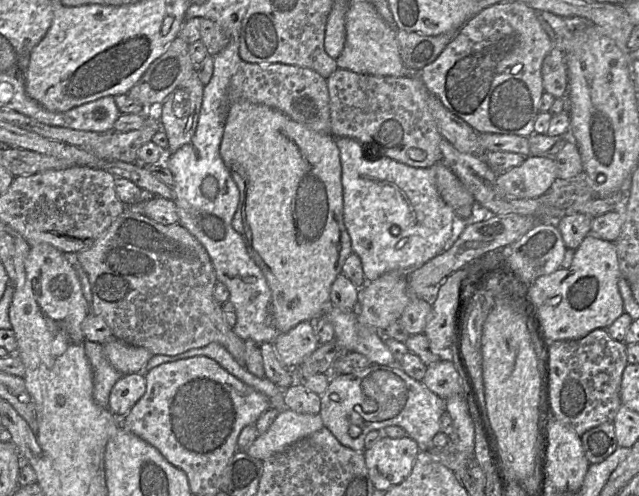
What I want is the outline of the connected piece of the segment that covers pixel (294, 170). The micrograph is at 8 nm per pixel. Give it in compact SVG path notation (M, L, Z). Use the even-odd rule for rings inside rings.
M237 101L228 105L224 133L220 143L220 156L229 169L239 190L239 203L232 220L233 228L241 234L247 251L264 274L271 291L275 325L278 333L285 333L302 321L314 322L323 315L330 302L330 289L336 277L342 272L346 258L352 253L351 238L343 218L343 186L339 149L332 134L319 133L298 123L282 112L263 104Z

